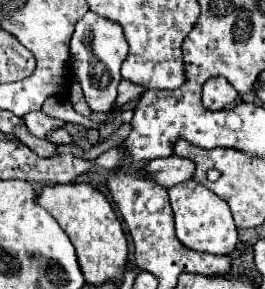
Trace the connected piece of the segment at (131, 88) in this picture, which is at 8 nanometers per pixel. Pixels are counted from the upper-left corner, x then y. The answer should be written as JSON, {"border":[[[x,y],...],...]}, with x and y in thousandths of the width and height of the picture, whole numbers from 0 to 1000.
{"border":[[[457,280],[449,287],[449,336],[442,336],[442,363],[457,370],[457,363],[472,363],[472,356],[487,356],[494,343],[509,343],[509,336],[525,336],[532,329],[532,301],[517,301],[517,294],[502,294],[502,287],[487,287],[487,280]]]}

